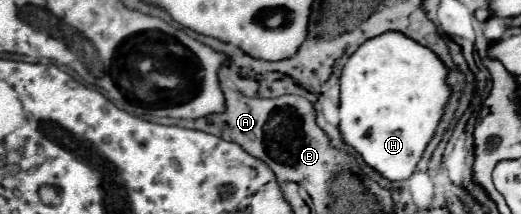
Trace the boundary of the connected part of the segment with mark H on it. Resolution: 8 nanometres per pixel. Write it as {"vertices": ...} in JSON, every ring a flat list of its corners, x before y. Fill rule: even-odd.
{"vertices":[[384,33,366,43,362,43,354,55,346,61,340,77,340,123,338,131,342,133,344,143,354,147,364,163,378,171,390,181,408,179,416,163,420,161,428,141,432,139,438,121,442,119,444,105,450,97,450,87,446,85,448,69,444,63,426,47,410,41,402,33]]}

